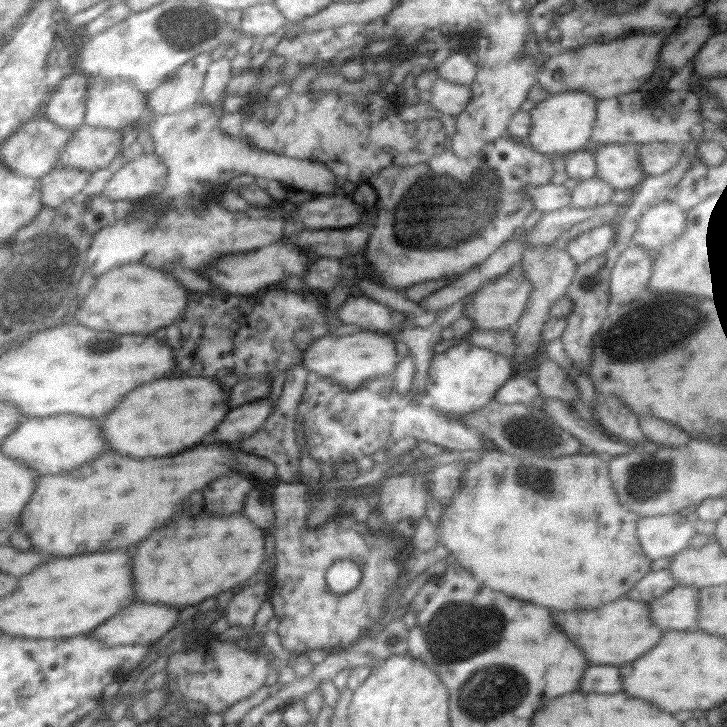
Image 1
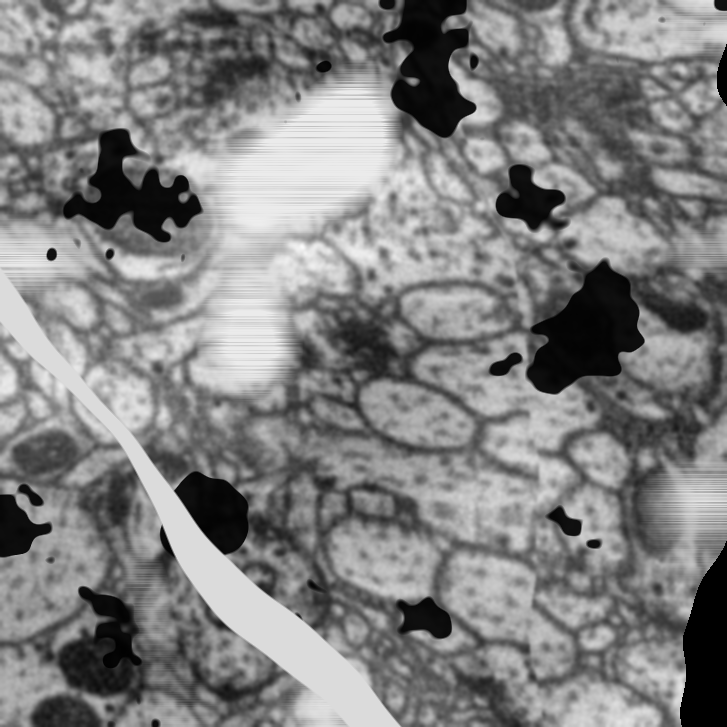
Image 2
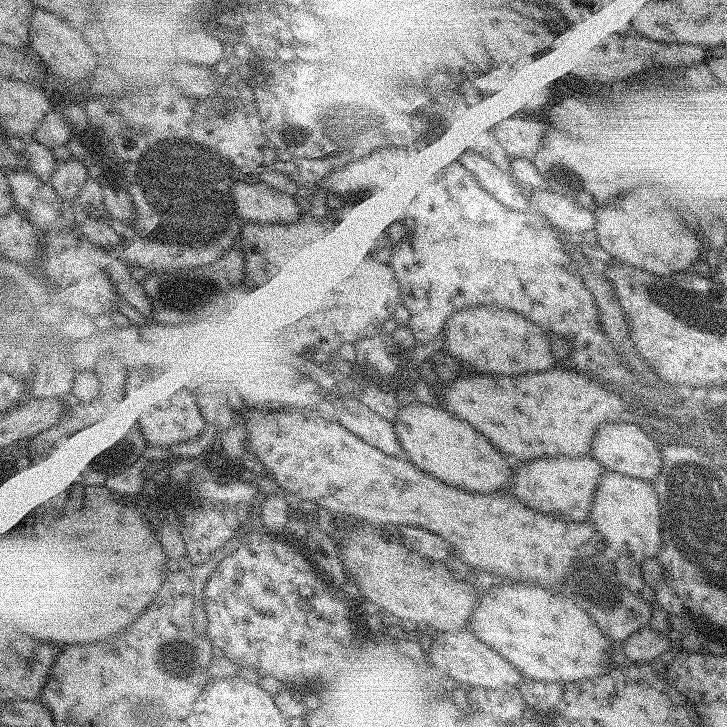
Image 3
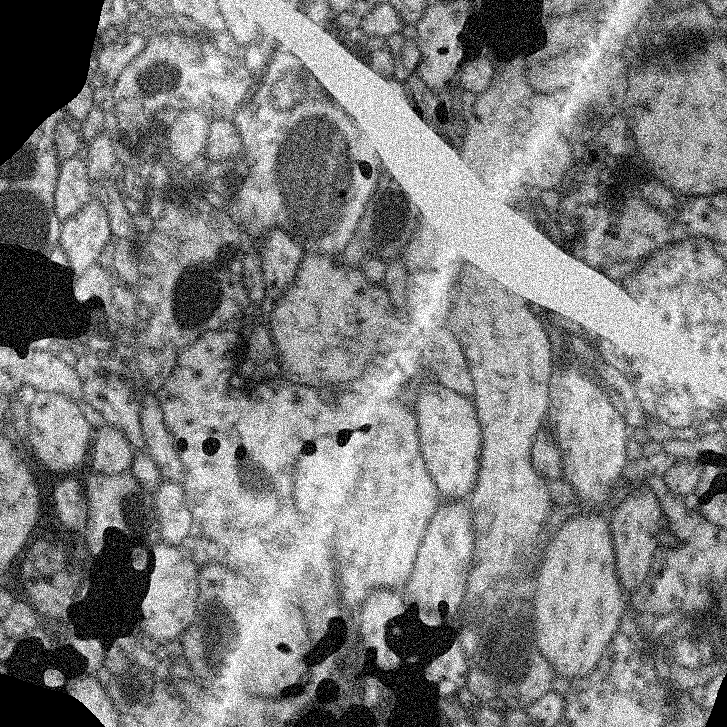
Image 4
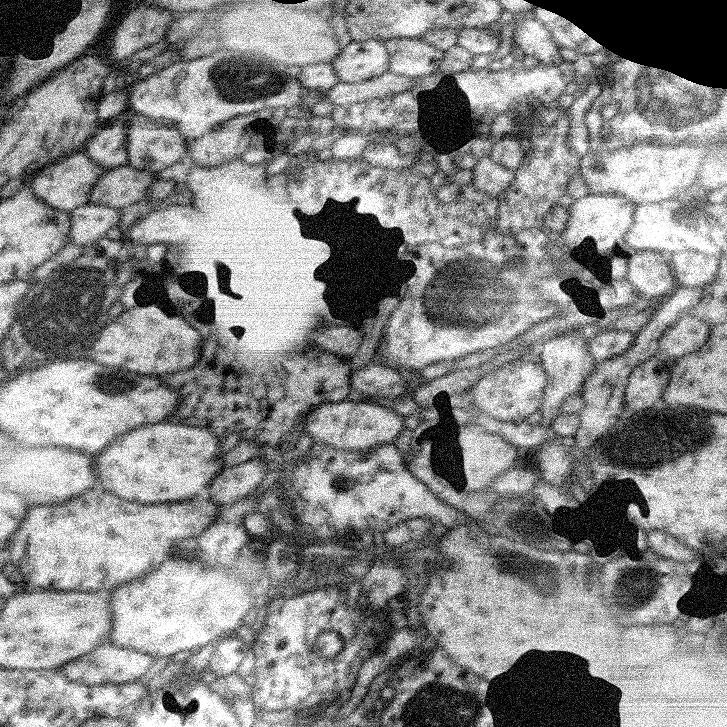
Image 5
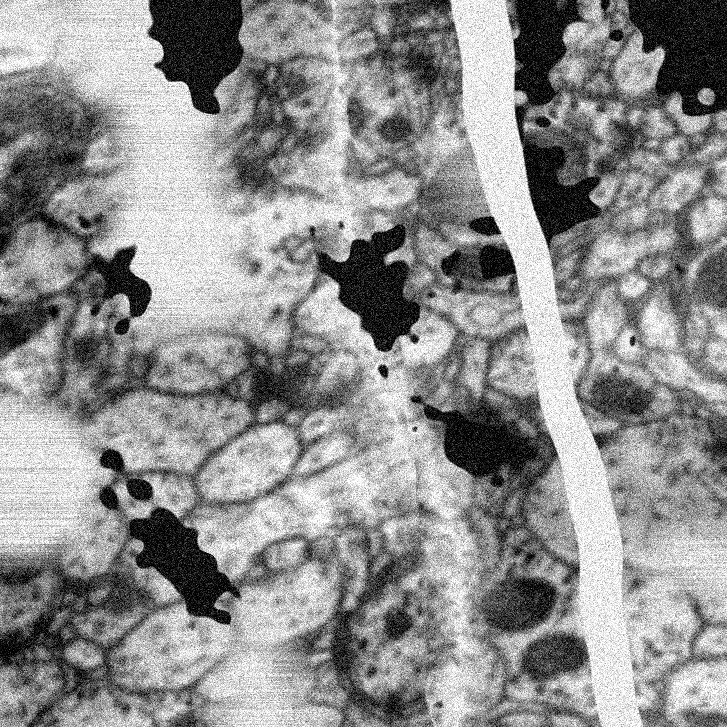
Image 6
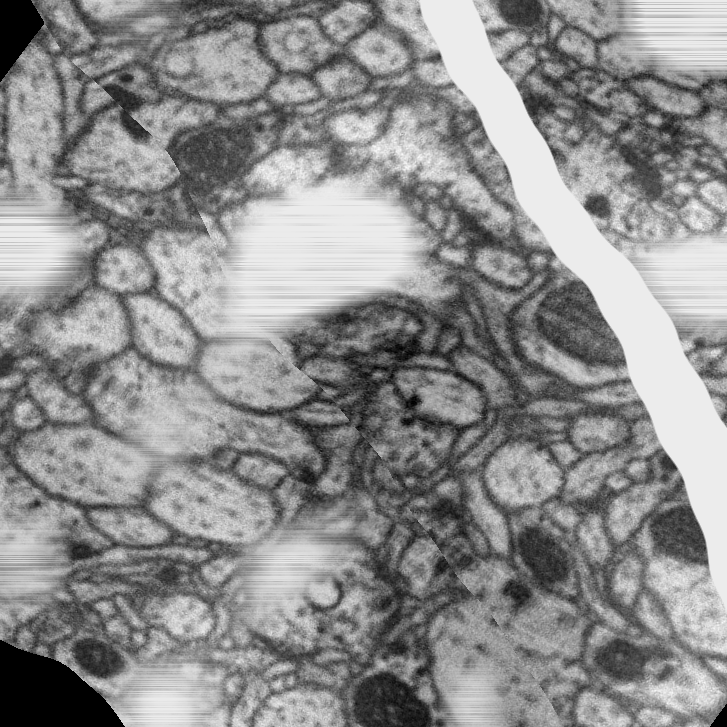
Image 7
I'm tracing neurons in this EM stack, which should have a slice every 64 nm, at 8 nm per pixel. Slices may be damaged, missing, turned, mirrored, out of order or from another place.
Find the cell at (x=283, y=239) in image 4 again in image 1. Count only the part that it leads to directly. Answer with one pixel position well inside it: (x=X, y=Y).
(x=333, y=211)

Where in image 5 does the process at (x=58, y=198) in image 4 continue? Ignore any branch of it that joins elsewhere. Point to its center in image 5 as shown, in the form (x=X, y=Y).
(x=414, y=57)

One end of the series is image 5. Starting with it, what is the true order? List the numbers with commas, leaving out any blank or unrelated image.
5, 1, 7, 2, 6, 3, 4

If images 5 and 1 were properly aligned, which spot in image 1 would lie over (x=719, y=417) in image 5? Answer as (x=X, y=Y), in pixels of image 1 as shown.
(x=701, y=303)

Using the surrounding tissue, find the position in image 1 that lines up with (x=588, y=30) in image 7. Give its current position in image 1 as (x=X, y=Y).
(x=263, y=1)

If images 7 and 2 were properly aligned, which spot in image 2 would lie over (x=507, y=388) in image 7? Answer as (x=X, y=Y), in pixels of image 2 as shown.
(x=187, y=327)

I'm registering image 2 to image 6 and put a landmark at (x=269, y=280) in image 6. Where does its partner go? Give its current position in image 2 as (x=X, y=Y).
(x=372, y=236)

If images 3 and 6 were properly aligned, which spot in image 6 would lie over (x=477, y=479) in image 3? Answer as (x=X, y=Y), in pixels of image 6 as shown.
(x=237, y=488)

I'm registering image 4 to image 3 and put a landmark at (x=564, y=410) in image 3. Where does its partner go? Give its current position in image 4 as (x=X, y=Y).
(x=371, y=555)

